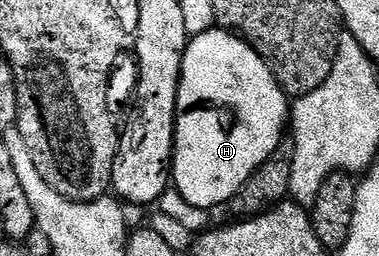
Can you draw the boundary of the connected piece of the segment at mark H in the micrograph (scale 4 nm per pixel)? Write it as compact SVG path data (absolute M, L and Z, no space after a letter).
M211 29L205 31L203 35L193 36L186 44L186 52L182 54L182 76L178 82L178 96L176 97L176 117L174 118L174 158L172 160L172 183L173 186L188 201L188 205L215 209L221 203L229 204L237 195L239 189L272 157L282 144L284 130L288 127L288 96L282 92L282 87L274 79L274 74L270 72L270 66L257 55L250 44L245 39L221 29Z

